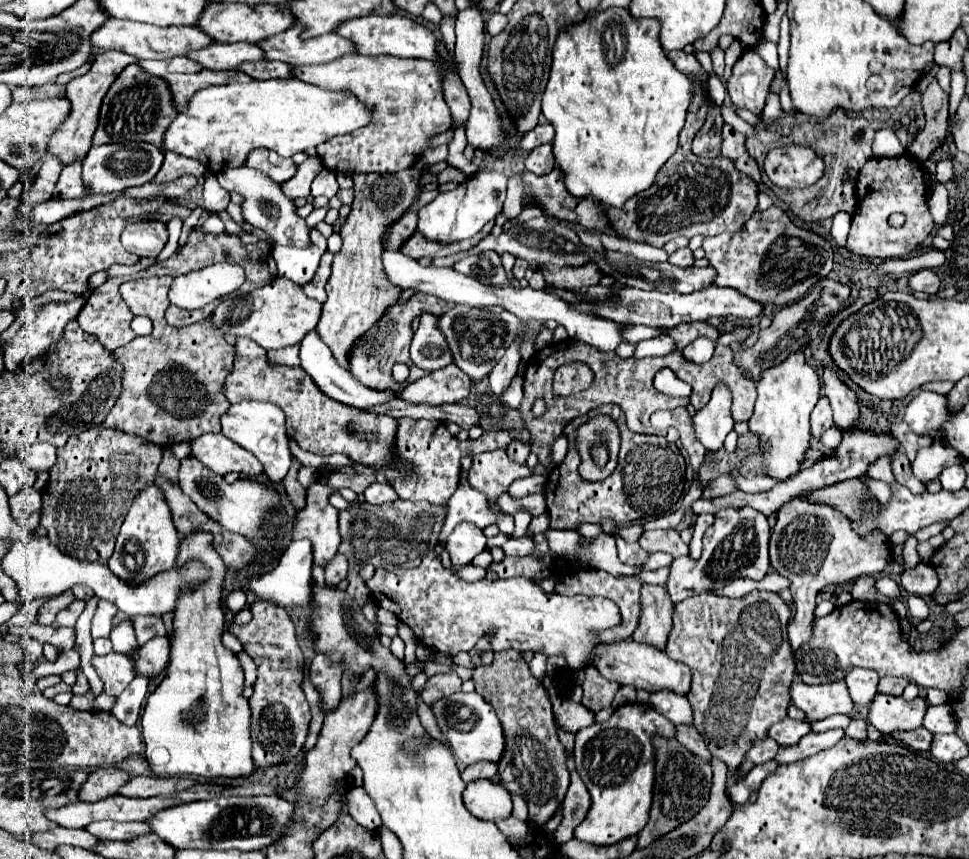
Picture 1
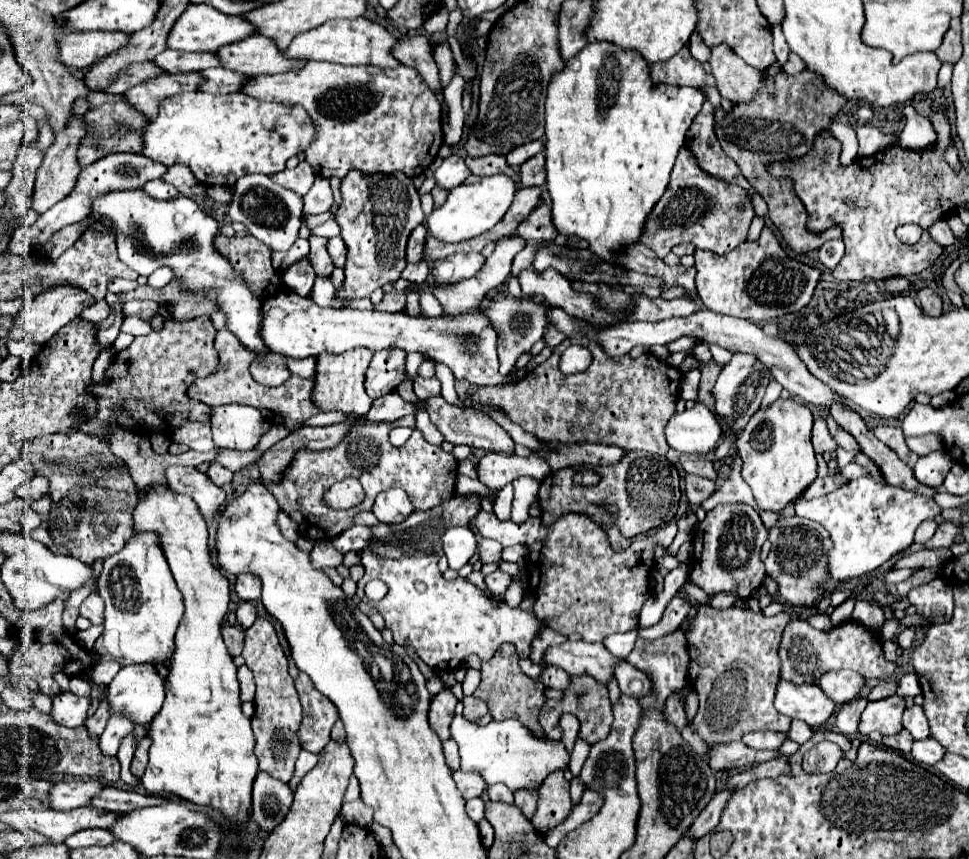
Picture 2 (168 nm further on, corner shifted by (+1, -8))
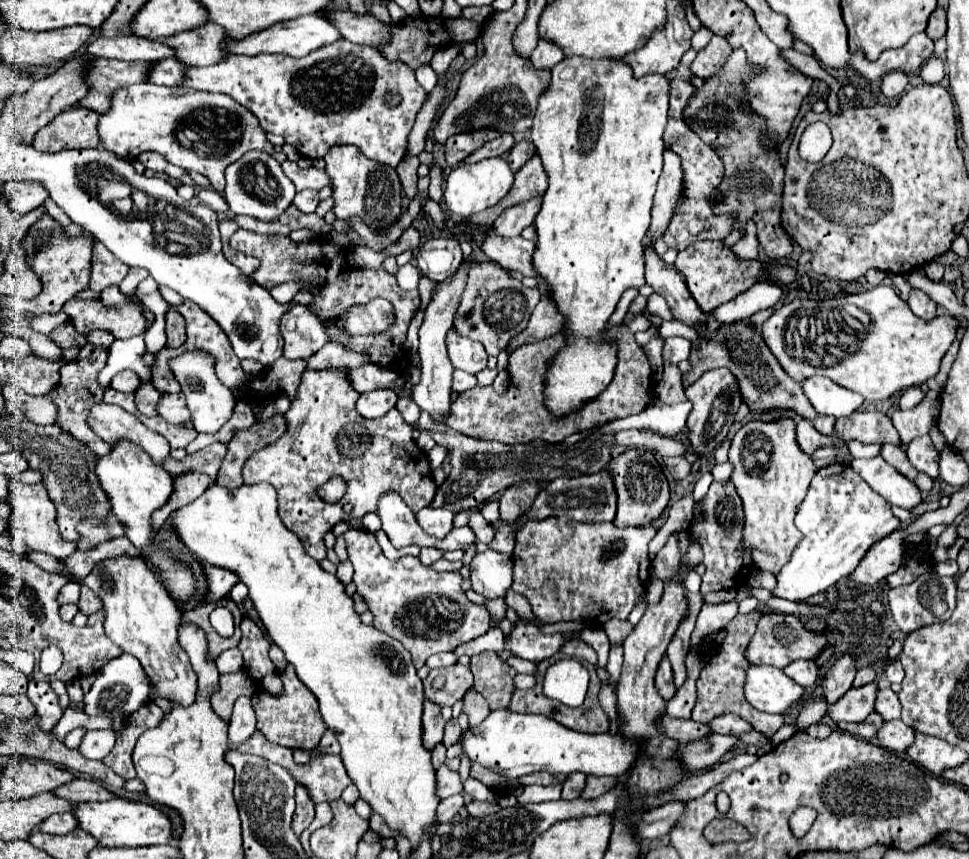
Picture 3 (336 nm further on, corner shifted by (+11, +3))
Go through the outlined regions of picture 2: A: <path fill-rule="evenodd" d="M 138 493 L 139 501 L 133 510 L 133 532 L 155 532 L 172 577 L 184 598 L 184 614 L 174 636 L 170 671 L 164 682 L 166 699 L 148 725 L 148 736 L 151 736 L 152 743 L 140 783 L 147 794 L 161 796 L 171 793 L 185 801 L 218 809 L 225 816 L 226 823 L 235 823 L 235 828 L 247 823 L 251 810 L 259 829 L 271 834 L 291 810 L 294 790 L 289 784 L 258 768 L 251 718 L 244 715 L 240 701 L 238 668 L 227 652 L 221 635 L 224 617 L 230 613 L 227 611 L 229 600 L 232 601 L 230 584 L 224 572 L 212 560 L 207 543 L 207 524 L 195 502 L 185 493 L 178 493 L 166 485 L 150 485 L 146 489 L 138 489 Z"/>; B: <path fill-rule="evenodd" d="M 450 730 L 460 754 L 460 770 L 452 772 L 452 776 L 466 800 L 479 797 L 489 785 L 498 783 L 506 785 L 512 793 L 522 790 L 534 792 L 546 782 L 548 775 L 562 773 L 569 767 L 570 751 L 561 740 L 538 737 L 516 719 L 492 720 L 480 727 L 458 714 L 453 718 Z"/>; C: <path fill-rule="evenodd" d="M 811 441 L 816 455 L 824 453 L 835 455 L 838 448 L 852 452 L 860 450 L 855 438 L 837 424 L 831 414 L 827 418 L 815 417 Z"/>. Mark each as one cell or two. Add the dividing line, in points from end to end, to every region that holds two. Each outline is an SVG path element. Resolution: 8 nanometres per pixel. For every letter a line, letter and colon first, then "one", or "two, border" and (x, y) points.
A: two, border (259, 769), (252, 781), (250, 809)
B: two, border (460, 770), (476, 772), (488, 785)
C: two, border (826, 418), (826, 426), (838, 447)

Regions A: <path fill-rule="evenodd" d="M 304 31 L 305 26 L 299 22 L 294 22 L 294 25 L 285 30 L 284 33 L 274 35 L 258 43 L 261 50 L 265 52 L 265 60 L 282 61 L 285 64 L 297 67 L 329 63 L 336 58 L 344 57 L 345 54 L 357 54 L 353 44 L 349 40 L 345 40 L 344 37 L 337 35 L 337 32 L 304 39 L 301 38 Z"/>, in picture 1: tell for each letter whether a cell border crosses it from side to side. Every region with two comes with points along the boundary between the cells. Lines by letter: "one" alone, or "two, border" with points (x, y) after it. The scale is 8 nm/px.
A: one

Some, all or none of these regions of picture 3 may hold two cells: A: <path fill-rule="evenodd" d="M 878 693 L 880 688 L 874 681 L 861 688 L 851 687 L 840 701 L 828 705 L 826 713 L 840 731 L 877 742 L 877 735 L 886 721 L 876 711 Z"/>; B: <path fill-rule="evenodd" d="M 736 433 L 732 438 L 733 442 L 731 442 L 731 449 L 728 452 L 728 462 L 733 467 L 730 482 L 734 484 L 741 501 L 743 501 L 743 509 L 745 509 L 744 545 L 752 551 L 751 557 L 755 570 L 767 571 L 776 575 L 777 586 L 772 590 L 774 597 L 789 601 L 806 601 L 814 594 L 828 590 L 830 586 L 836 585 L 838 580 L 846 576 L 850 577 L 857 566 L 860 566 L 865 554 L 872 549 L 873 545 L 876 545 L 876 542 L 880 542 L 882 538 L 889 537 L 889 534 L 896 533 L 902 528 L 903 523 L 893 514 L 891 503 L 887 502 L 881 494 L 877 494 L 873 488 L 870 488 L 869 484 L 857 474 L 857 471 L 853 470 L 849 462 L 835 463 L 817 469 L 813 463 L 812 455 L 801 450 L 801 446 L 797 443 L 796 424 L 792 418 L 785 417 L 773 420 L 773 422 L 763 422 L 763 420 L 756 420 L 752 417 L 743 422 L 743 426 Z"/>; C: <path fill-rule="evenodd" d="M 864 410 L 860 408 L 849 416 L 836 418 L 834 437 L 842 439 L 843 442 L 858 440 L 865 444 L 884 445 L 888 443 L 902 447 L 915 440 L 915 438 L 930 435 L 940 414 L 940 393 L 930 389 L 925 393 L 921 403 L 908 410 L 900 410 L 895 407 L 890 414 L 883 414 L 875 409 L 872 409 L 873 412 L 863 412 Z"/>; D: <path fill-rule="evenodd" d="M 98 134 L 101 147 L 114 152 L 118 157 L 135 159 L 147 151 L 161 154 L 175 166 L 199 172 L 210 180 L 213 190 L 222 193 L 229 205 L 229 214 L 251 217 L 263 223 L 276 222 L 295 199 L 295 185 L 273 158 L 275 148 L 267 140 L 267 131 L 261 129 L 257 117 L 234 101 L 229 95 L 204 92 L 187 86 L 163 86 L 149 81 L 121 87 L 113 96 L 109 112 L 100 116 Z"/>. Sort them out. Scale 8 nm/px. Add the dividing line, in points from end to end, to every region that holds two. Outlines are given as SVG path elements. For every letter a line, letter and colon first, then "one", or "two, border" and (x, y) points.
A: two, border (876, 711), (873, 711), (865, 719), (858, 722), (840, 721), (837, 724)
B: two, border (817, 469), (805, 490), (804, 497), (795, 508), (793, 522), (802, 537), (776, 575)
C: two, border (890, 414), (890, 420), (900, 435), (903, 445)
D: two, border (272, 157), (264, 151), (252, 149), (233, 161), (224, 170), (225, 184), (223, 192)

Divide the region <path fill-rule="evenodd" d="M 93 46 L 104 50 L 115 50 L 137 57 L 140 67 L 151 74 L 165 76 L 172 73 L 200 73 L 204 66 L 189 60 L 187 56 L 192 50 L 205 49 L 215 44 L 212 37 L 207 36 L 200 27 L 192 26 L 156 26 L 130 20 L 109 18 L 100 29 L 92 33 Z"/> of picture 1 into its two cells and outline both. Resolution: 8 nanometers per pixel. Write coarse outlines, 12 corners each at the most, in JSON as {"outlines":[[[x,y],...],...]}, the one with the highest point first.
{"outlines":[[[109,18],[93,46],[139,61],[215,44],[200,27]],[[187,55],[144,60],[144,71],[158,76],[200,73],[205,68]]]}

